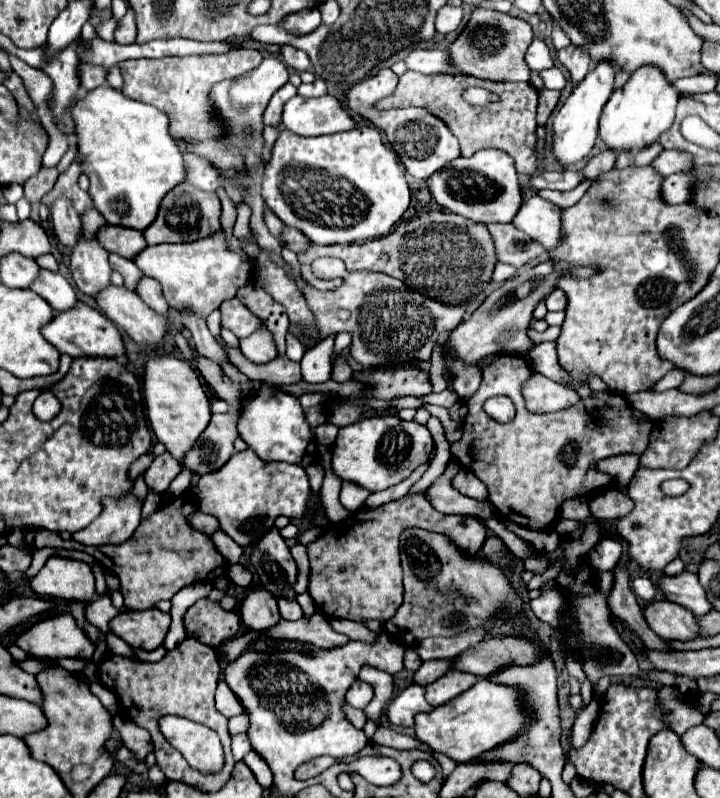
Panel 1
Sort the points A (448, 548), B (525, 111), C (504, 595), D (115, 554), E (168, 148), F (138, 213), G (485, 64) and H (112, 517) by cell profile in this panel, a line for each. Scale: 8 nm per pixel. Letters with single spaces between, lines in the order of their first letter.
A C
B
D
E F
G
H

